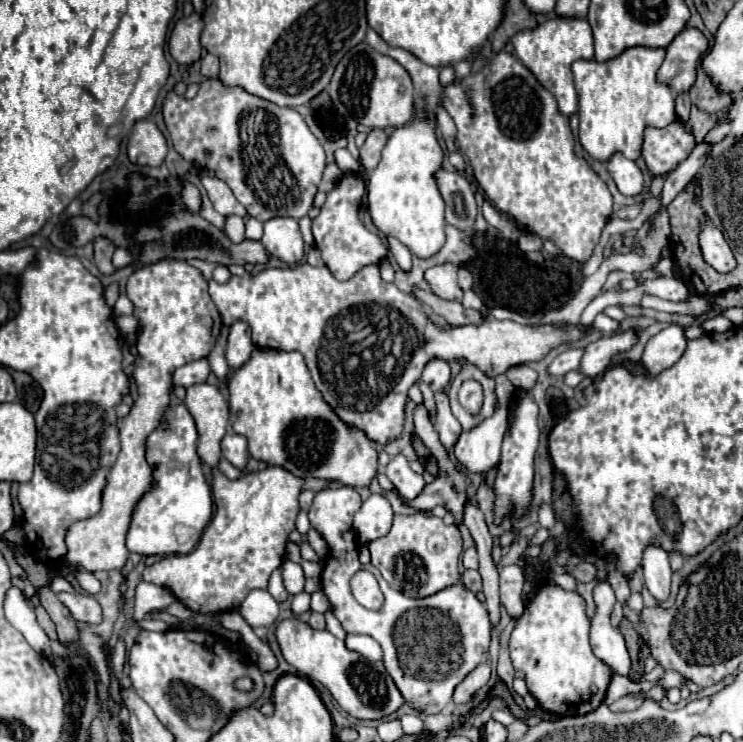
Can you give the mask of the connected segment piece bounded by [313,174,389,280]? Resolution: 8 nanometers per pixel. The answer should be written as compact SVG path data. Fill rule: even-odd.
M343 174L333 190L327 192L327 200L317 218L313 218L313 236L315 246L321 250L325 266L337 280L349 280L355 276L363 266L377 264L385 260L389 254L387 244L381 240L379 234L369 232L363 222L359 220L359 206L365 194L365 182L359 174Z

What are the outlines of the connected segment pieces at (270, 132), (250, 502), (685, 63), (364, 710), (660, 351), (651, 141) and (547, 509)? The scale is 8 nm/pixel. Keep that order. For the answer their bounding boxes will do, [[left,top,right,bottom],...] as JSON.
[[161,78,325,222],[143,466,305,614],[657,28,709,94],[275,618,403,718],[641,326,685,376],[641,120,695,178],[539,502,555,528]]

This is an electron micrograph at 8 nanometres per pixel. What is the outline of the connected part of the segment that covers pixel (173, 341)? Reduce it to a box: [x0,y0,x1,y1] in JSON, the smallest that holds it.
[63,260,223,572]

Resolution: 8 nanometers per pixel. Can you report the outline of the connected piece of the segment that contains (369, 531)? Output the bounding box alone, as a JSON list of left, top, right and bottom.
[353,494,393,542]

